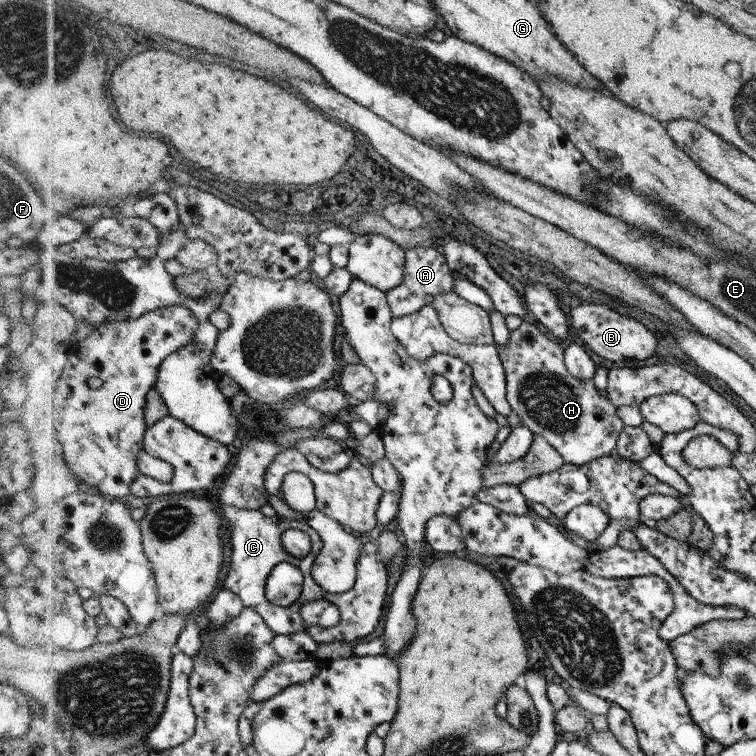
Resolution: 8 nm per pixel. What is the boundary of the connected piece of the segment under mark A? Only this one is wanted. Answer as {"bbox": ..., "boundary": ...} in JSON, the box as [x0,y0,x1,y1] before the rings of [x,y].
{"bbox":[386,243,454,318],"boundary":[[[437,243],[416,246],[405,251],[404,282],[386,293],[393,318],[410,316],[423,306],[430,306],[434,296],[454,290],[454,278],[446,264],[446,258]]]}

